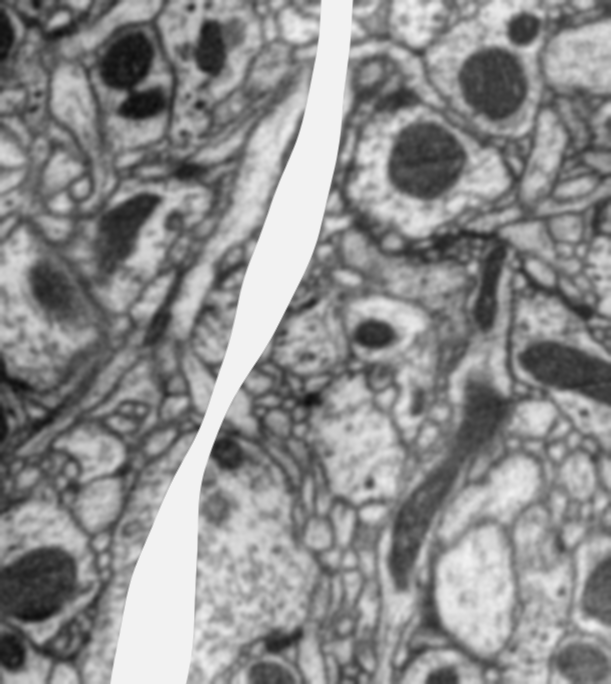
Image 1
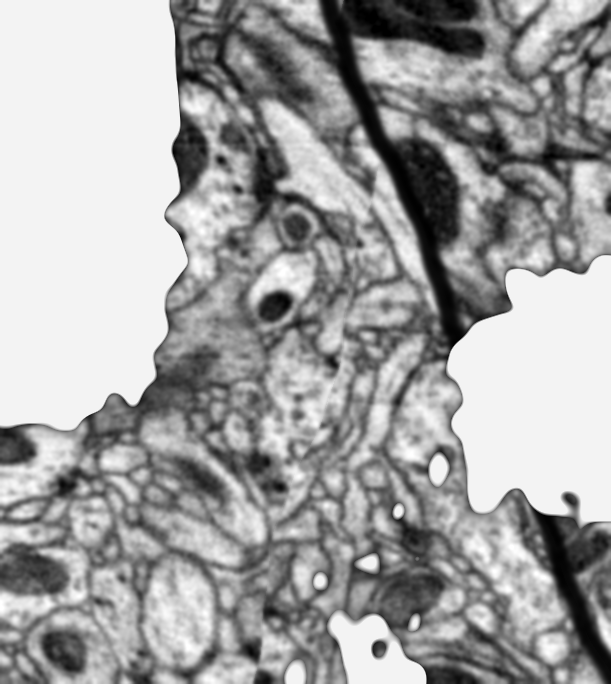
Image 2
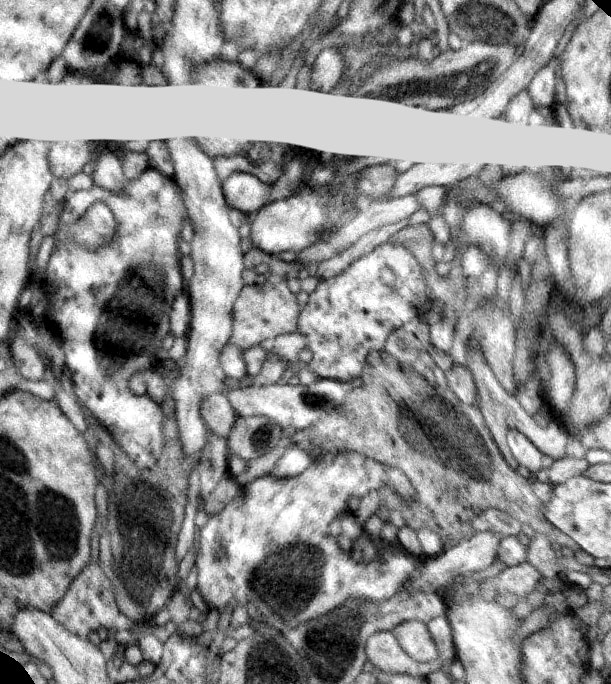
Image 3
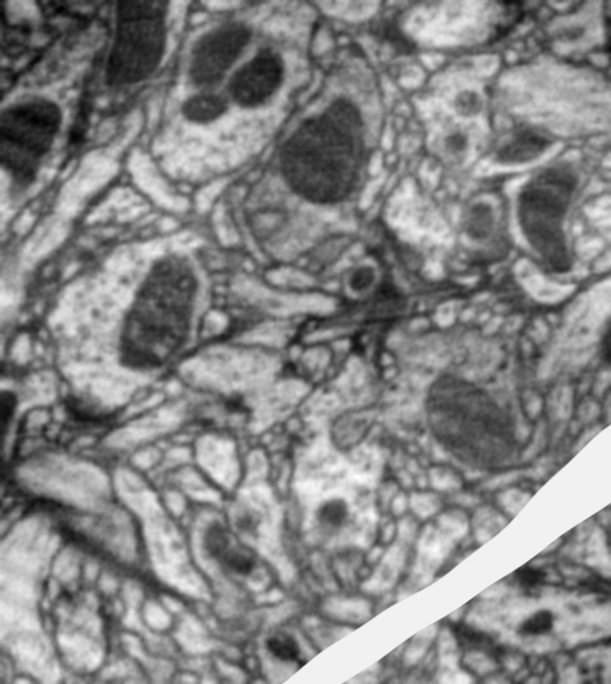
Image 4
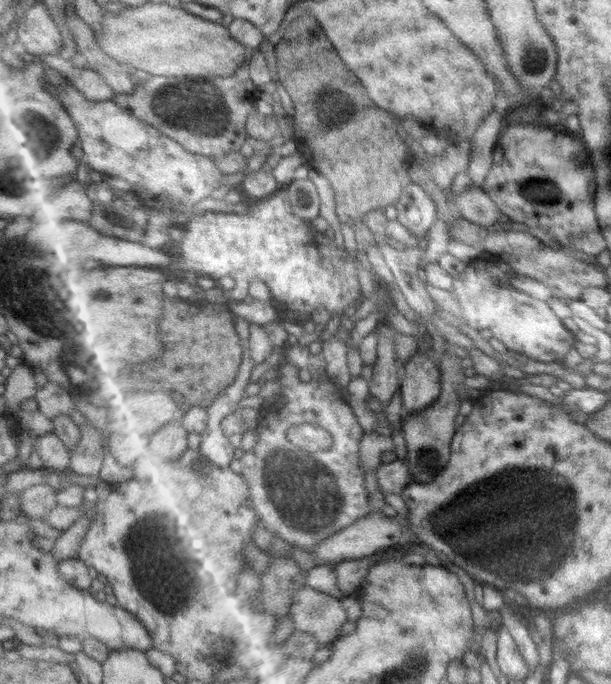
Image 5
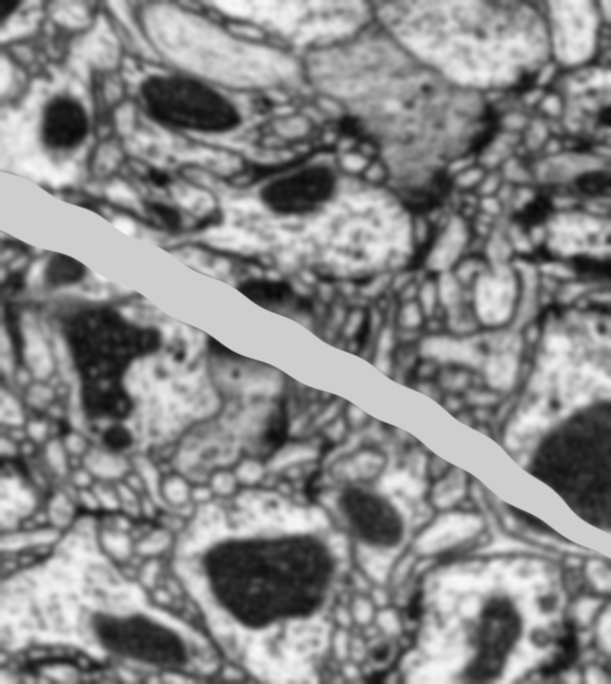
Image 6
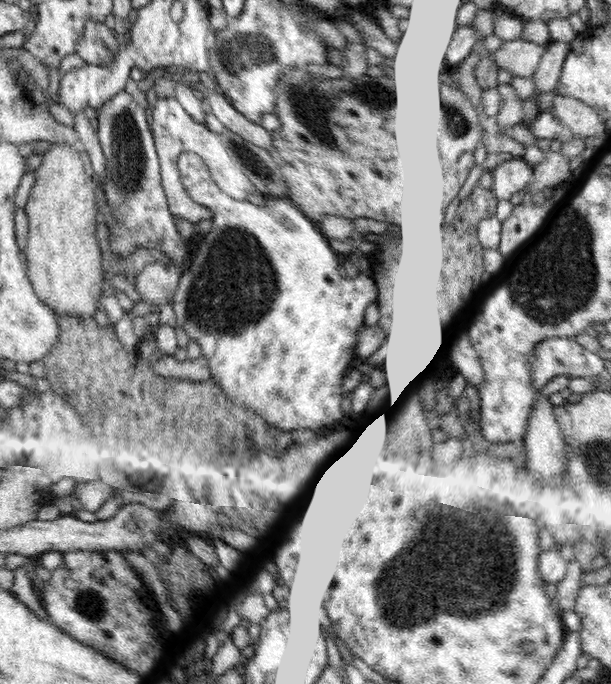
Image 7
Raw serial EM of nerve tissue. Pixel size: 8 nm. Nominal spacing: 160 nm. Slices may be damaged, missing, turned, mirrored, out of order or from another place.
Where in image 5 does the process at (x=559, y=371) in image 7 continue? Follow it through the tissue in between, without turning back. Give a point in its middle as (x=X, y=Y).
(x=306, y=496)

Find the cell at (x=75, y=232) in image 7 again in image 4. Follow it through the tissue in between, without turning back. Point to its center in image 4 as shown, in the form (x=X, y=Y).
(x=574, y=102)

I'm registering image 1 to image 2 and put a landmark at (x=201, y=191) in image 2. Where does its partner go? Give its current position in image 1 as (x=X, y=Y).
(x=408, y=207)

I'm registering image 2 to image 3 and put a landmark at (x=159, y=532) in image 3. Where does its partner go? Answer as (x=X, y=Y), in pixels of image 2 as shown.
(x=290, y=94)

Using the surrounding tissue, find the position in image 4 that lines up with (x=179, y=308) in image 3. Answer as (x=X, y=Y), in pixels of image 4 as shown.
(x=201, y=335)

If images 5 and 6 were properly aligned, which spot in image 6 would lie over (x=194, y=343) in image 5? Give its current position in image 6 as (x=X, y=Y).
(x=228, y=380)

